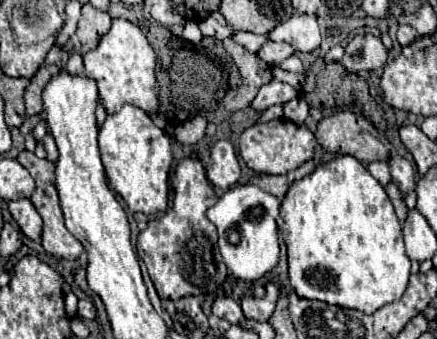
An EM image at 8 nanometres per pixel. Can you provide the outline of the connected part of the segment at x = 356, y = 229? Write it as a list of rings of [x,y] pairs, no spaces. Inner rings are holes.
[[[338,155],[316,167],[304,179],[292,183],[286,197],[282,199],[280,217],[284,219],[282,235],[288,247],[290,286],[298,297],[316,299],[372,315],[382,305],[398,301],[406,291],[410,259],[404,253],[402,223],[398,221],[384,187],[356,157]]]

